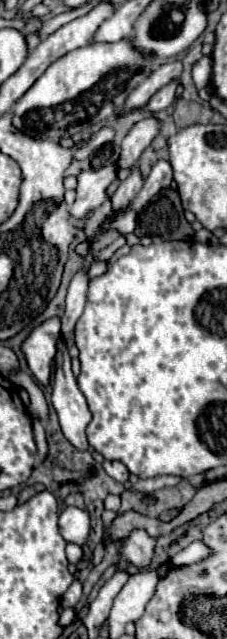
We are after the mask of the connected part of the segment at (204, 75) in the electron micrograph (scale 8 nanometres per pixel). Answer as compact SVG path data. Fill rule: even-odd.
M201 57L195 67L193 67L193 79L197 89L205 87L211 81L211 59L209 57Z

